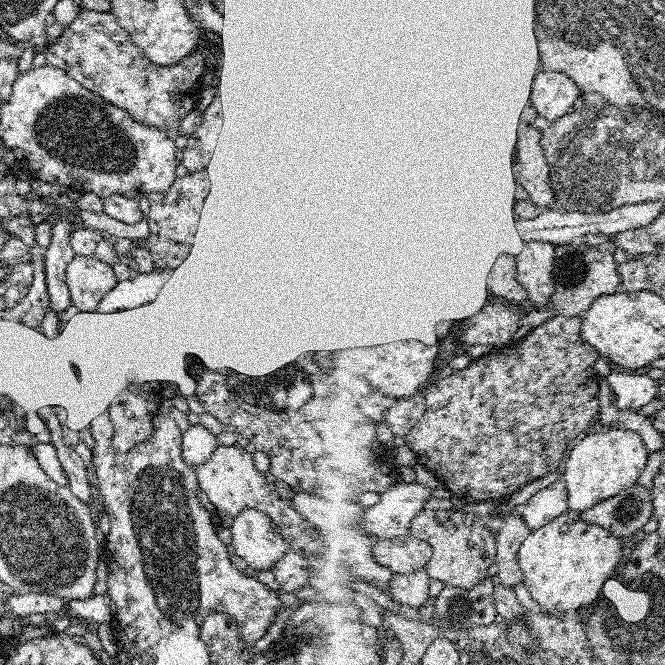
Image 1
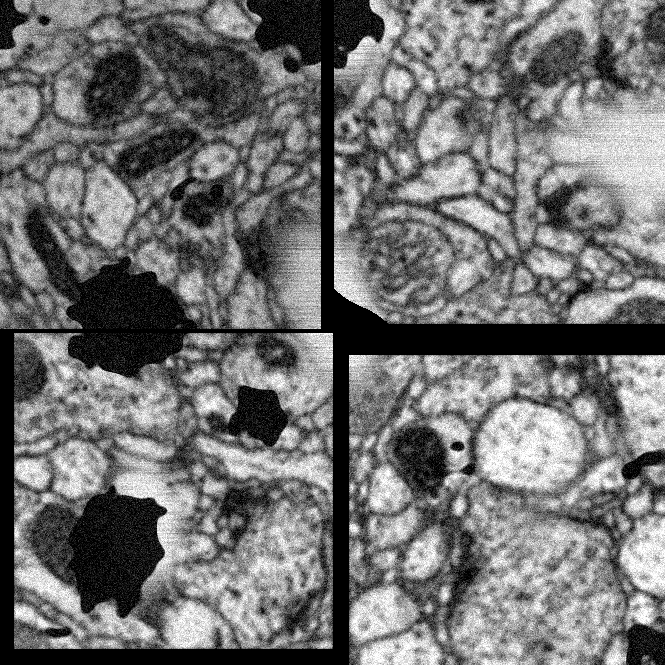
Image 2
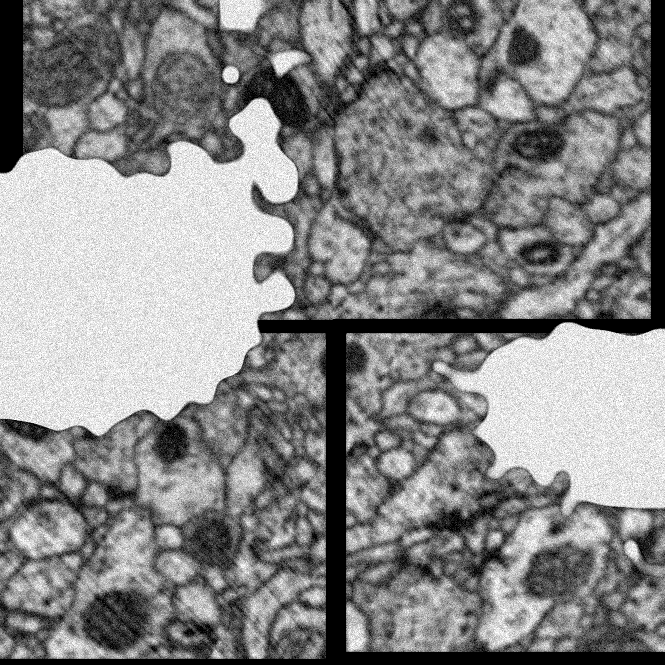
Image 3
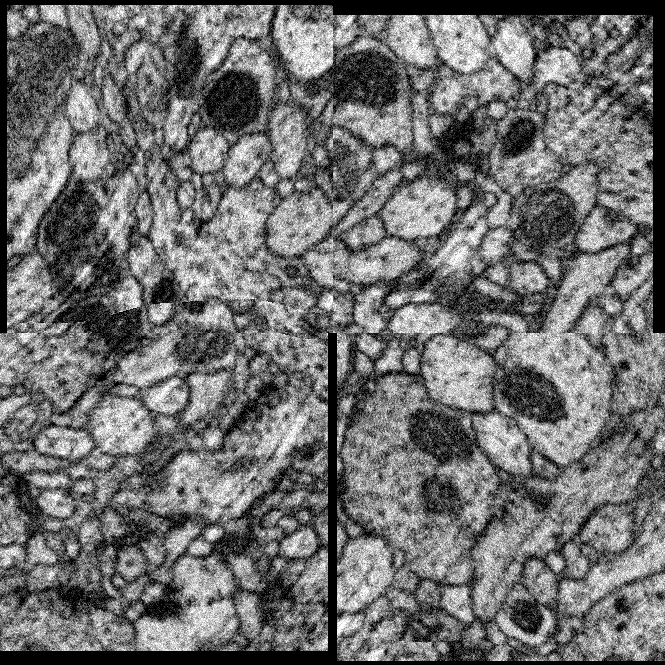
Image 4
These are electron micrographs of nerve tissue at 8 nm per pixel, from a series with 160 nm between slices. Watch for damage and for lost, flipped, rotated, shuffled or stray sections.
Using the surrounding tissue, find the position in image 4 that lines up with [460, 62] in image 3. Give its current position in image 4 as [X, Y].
[473, 361]

